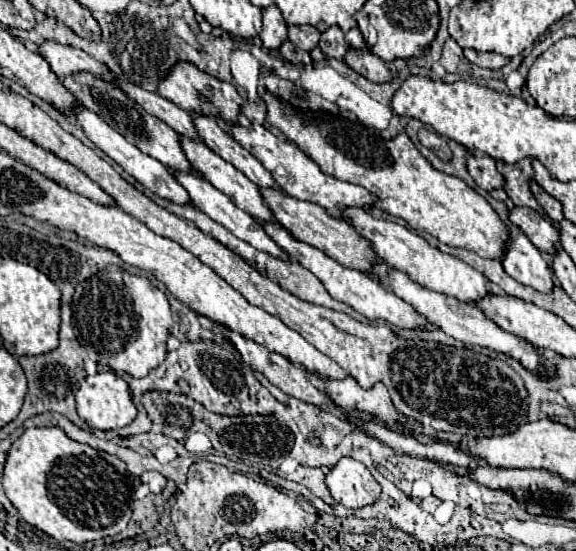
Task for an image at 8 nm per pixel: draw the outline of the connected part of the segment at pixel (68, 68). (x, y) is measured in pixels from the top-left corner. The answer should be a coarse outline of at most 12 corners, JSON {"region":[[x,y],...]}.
{"region":[[47,39],[39,53],[63,79],[91,71],[113,81],[107,67],[83,49]]}

